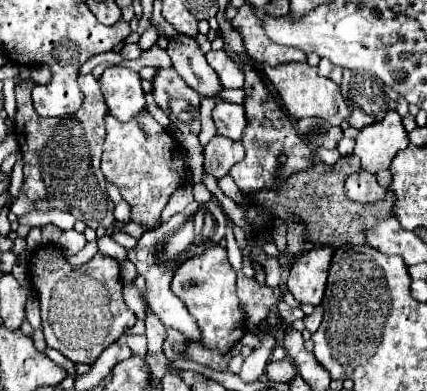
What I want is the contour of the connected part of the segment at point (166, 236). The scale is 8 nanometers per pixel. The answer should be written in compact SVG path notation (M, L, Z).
M211 200L207 204L193 202L183 213L175 214L157 230L145 232L145 248L141 250L141 254L139 254L139 246L127 254L127 258L137 268L137 274L147 272L147 274L139 274L139 276L145 278L147 304L149 304L151 312L167 328L181 332L189 342L195 342L195 344L201 344L201 330L199 330L197 322L193 320L193 316L187 312L185 304L171 292L171 278L181 262L205 252L209 246L219 244L219 240L225 236L225 228L227 228L227 216L215 200Z

